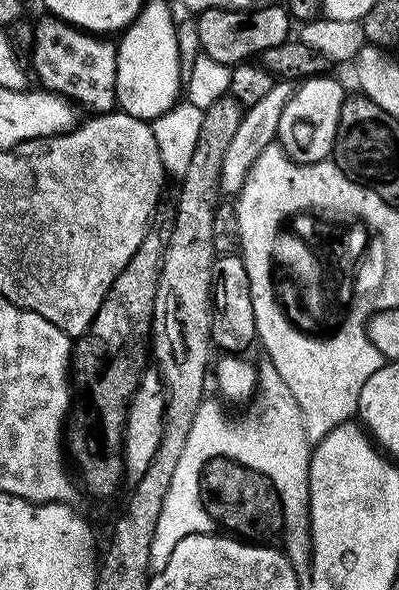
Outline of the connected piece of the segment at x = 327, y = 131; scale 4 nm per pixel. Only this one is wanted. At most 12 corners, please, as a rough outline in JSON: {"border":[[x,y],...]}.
{"border":[[306,78],[281,111],[278,144],[301,165],[328,160],[345,92]]}

